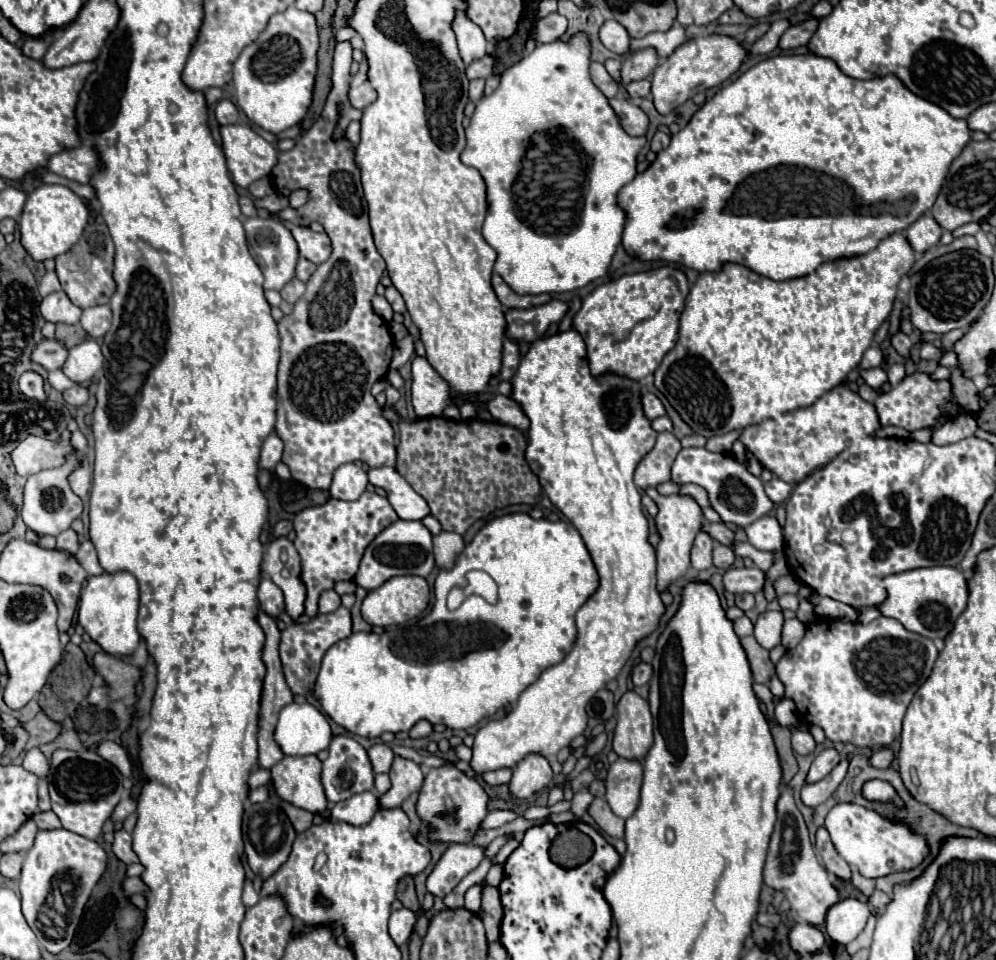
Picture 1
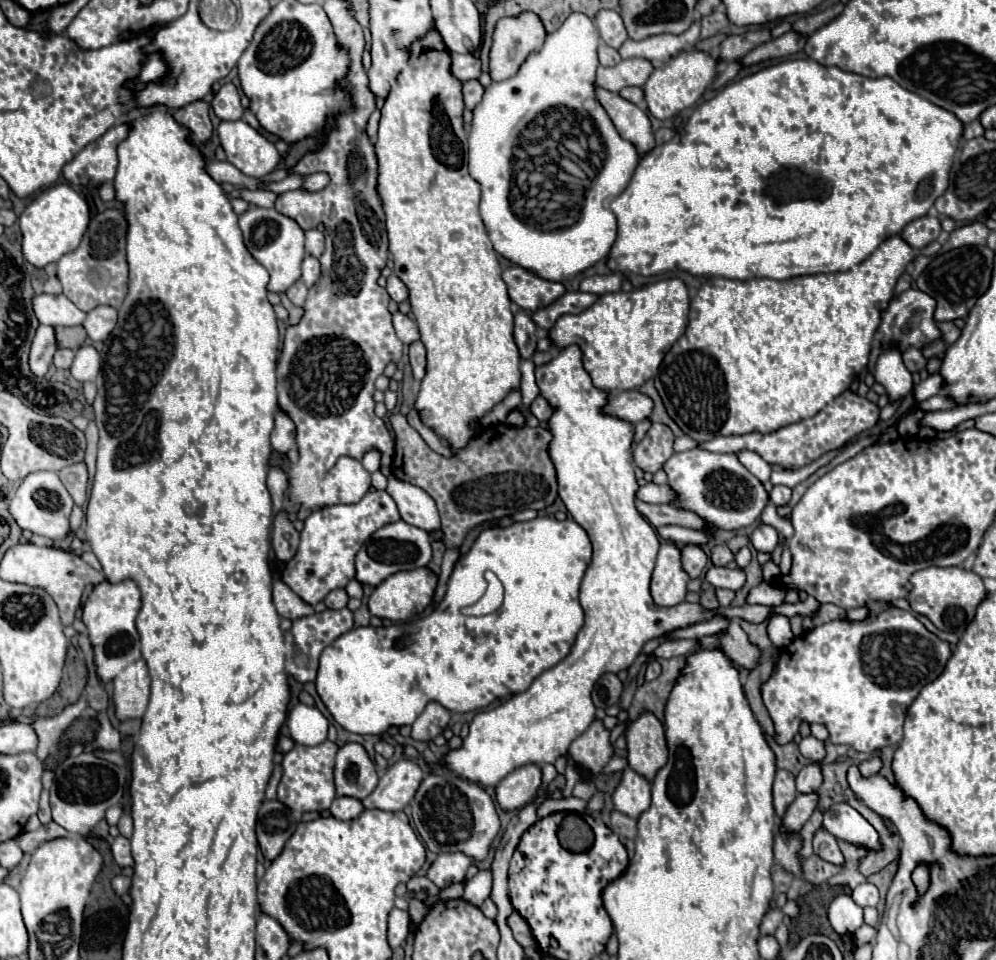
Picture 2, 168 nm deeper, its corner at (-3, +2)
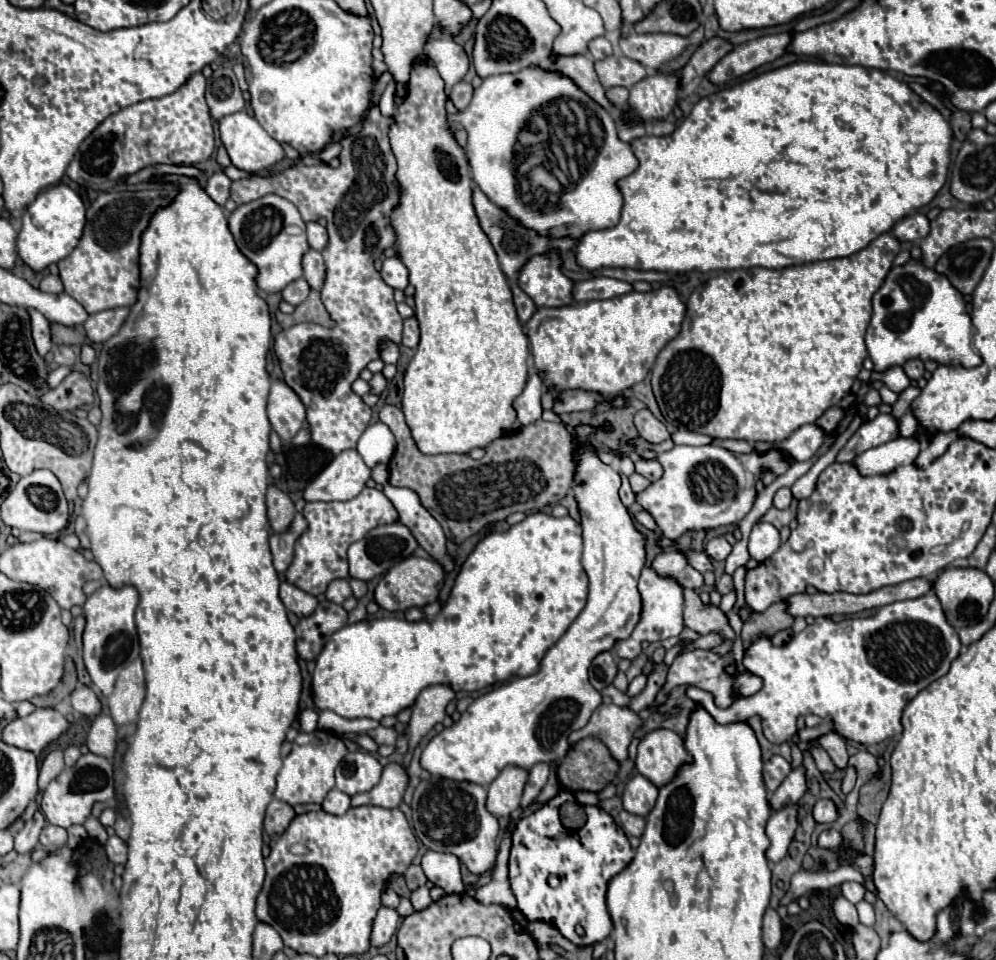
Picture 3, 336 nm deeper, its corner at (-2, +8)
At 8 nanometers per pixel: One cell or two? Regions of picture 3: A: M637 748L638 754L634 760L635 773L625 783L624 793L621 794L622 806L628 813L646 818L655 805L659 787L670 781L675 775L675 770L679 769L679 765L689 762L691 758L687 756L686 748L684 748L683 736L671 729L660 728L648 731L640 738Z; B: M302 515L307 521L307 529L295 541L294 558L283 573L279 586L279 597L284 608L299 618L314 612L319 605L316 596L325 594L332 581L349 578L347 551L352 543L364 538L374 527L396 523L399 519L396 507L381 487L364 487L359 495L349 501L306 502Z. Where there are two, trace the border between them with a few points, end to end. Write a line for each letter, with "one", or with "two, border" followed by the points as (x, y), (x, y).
A: two, border (635, 772), (641, 773), (658, 788)
B: two, border (283, 579), (299, 588), (315, 596)

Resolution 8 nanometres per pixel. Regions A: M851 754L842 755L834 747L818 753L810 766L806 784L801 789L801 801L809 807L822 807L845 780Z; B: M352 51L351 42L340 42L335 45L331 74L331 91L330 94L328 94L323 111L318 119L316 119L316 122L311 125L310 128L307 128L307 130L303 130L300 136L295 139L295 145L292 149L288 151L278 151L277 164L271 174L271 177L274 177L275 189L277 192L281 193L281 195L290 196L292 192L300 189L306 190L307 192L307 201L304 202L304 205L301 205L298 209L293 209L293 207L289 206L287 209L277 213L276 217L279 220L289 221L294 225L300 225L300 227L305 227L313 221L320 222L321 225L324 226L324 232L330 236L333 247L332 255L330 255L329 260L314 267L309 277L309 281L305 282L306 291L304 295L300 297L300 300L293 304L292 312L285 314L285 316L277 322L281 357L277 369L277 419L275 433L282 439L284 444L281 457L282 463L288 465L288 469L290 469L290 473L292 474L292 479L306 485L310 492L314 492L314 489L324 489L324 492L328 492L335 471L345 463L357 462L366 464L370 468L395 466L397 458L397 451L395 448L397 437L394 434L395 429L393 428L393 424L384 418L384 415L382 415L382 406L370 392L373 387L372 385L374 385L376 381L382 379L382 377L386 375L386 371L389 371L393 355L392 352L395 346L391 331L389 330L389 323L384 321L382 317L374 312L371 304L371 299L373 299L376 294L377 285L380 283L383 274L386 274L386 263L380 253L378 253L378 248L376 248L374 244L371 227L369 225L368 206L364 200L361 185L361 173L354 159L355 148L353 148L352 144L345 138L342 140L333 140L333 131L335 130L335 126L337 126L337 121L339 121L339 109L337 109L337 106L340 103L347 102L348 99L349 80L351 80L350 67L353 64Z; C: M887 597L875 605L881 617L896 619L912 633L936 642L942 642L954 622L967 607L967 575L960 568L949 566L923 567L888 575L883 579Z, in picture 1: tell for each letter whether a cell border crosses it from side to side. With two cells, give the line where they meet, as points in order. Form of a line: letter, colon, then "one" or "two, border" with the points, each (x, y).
A: two, border (842, 755), (831, 771), (825, 776), (813, 782), (806, 782)
B: one
C: one

